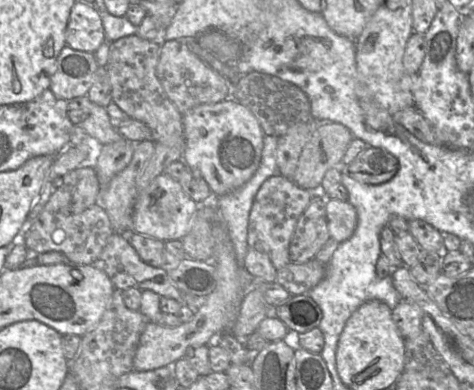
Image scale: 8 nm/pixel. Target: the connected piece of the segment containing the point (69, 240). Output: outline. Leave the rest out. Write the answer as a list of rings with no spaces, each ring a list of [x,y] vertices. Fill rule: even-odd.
[[[82,167],[68,172],[58,183],[45,207],[38,217],[23,224],[25,231],[25,246],[30,254],[41,254],[50,251],[64,253],[69,262],[74,265],[93,265],[101,256],[108,239],[115,233],[106,210],[100,203],[96,203],[79,214],[71,212],[71,200],[75,186],[82,177]],[[57,230],[64,232],[64,239],[55,243],[52,239]]]

